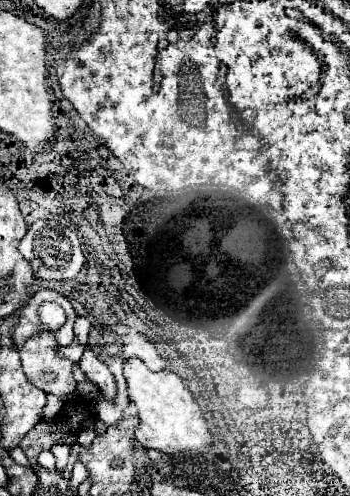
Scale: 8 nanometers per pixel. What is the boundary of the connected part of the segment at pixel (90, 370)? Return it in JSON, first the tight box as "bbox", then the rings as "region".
{"bbox":[79,347,117,401],"region":[[[89,347],[85,349],[85,353],[83,353],[81,361],[79,361],[79,367],[81,367],[81,371],[85,373],[85,377],[87,377],[91,383],[97,385],[97,389],[99,389],[101,395],[103,395],[103,399],[107,399],[107,401],[113,401],[113,399],[115,399],[117,387],[115,387],[115,383],[113,383],[113,375],[111,375],[111,371],[105,367],[105,363],[101,363],[101,361],[91,353]]]}

